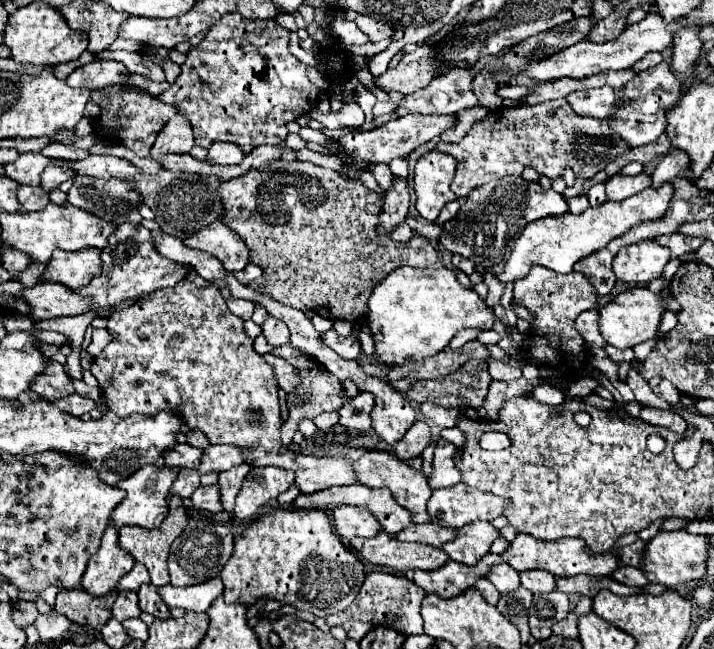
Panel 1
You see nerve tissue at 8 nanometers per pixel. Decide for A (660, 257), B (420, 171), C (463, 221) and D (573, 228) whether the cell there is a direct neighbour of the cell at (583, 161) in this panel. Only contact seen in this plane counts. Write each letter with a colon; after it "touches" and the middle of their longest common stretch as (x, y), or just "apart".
A: apart
B: touches (454, 173)
C: touches (490, 181)
D: apart

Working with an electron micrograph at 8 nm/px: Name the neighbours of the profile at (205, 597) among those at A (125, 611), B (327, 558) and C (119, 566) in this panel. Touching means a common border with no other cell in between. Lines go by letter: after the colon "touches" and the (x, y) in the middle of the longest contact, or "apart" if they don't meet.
A: apart
B: touches (223, 585)
C: apart

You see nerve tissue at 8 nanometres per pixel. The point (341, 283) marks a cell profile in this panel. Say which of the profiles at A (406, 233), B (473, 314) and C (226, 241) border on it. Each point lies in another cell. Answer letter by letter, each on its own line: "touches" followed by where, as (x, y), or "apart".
A: touches (398, 241)
B: touches (390, 273)
C: touches (237, 236)

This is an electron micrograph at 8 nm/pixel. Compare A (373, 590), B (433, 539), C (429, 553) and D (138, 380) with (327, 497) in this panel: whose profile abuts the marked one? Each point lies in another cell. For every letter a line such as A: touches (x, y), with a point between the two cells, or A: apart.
A: apart
B: touches (402, 529)
C: touches (385, 532)
D: touches (328, 487)

